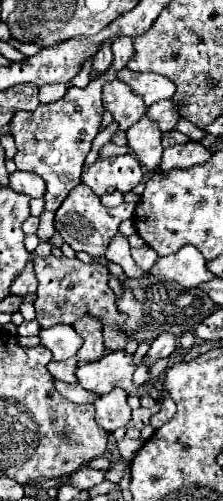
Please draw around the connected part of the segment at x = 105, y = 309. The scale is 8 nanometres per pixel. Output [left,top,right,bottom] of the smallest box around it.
[34,258,128,350]

